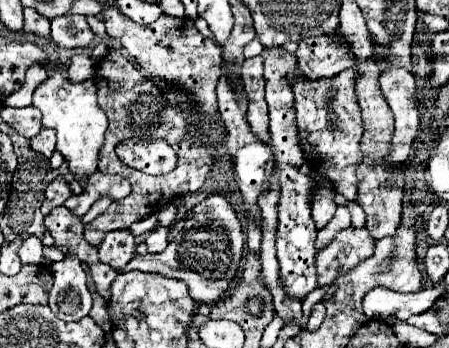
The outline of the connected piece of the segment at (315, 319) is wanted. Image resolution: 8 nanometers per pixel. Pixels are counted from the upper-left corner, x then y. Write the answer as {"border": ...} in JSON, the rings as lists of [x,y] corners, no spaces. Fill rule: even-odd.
{"border":[[[317,302],[317,304],[313,306],[313,314],[311,314],[309,322],[307,322],[307,330],[309,330],[309,332],[315,332],[315,330],[317,330],[319,326],[321,326],[323,318],[325,318],[325,310],[323,310],[323,302]]]}

